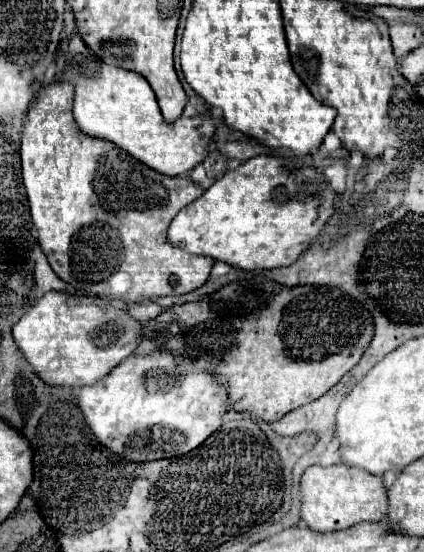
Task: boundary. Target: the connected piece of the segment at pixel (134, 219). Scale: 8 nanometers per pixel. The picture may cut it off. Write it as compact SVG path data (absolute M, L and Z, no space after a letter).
M53 82L41 88L35 106L27 114L21 138L21 170L29 210L33 226L39 232L39 246L43 248L53 272L77 294L91 294L95 298L121 304L155 300L161 296L181 296L203 286L211 272L213 258L193 256L165 240L167 226L173 216L203 190L189 178L171 178L149 170L111 142L87 138L77 128L71 106L71 84Z

